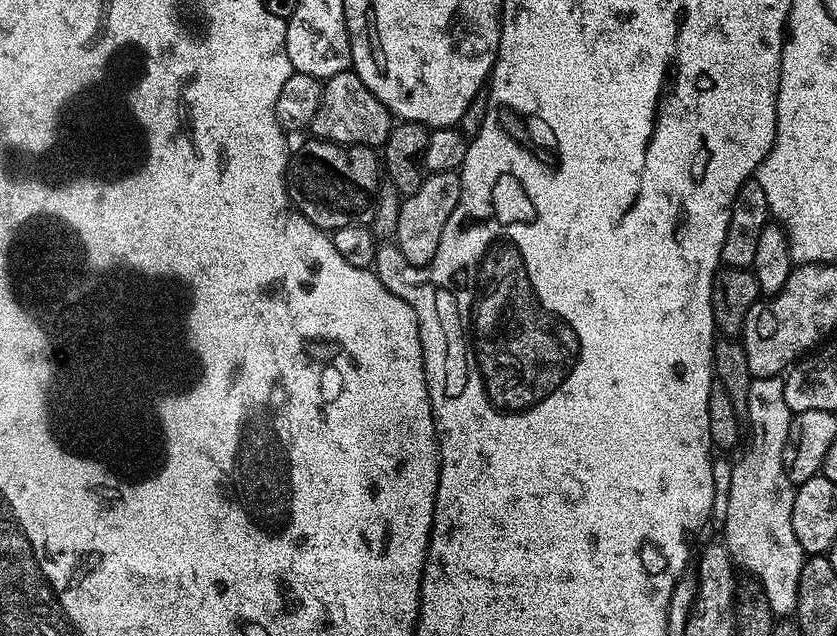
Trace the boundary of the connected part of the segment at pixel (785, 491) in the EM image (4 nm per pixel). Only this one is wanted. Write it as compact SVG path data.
M780 376L753 379L746 417L752 422L752 446L737 462L736 476L728 480L728 501L724 504L723 547L727 548L729 556L741 561L759 577L756 577L758 585L776 614L795 613L798 578L806 559L794 535L792 521L797 485L784 475L786 434L790 434L793 415L790 406L786 406L784 382Z

